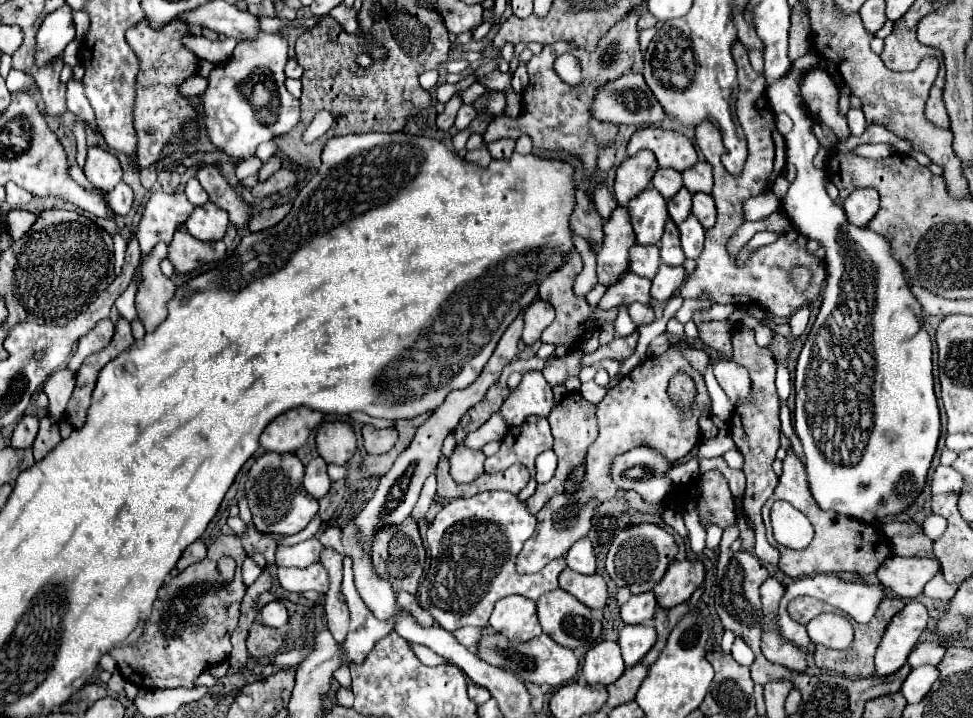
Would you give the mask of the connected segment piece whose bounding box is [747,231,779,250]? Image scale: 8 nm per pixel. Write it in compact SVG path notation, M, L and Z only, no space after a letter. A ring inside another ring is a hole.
M761 231L757 232L751 240L749 240L749 244L747 244L747 250L753 250L755 246L763 246L763 244L771 244L771 242L775 242L779 236L775 234L775 232L770 231Z

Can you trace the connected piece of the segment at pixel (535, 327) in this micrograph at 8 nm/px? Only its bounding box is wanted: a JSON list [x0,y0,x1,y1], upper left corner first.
[521,298,555,346]

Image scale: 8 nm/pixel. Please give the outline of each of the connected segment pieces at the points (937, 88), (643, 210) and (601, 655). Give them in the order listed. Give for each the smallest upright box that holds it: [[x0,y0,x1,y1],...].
[[927,64,949,128],[629,188,667,244],[583,642,625,684]]

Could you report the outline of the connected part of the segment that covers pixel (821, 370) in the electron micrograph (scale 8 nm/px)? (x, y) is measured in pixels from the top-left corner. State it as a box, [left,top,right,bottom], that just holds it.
[765,56,941,524]

